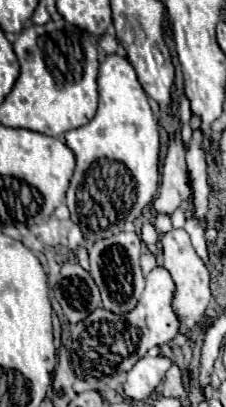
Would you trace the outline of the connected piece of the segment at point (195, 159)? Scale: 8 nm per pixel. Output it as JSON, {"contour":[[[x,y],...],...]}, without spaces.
{"contour":[[[191,117],[191,127],[193,127],[193,139],[187,151],[187,169],[189,169],[189,181],[195,191],[195,215],[201,219],[201,225],[205,225],[205,211],[207,211],[207,195],[209,195],[209,185],[207,185],[207,163],[205,163],[205,149],[203,149],[203,133],[199,131],[199,119]]]}

